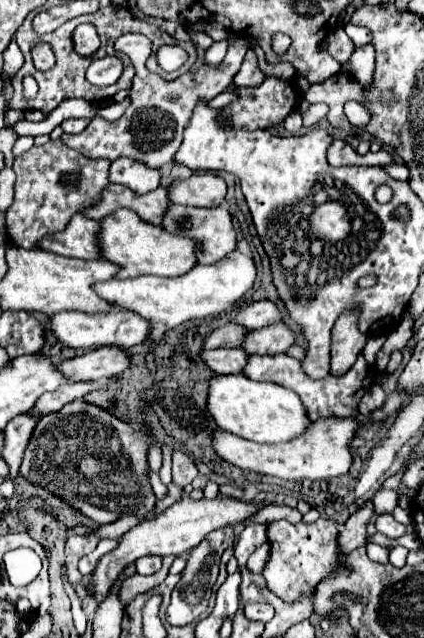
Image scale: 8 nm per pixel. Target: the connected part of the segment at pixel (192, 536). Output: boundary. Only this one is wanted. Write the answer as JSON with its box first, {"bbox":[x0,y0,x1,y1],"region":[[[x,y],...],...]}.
{"bbox":[87,498,263,602],"region":[[[183,498],[179,502],[175,502],[172,506],[167,508],[164,512],[161,512],[155,518],[151,520],[141,520],[135,528],[131,528],[129,532],[123,534],[123,538],[119,540],[117,548],[111,550],[111,554],[105,554],[103,558],[99,558],[95,570],[93,570],[93,576],[91,576],[91,582],[89,582],[89,588],[87,592],[91,596],[95,596],[97,602],[103,602],[103,598],[107,596],[109,588],[113,586],[113,582],[117,580],[117,576],[123,572],[123,568],[131,562],[135,562],[137,558],[147,555],[169,556],[169,554],[183,554],[185,550],[191,550],[195,548],[211,530],[217,530],[221,526],[227,526],[227,524],[237,524],[241,522],[243,518],[247,516],[253,516],[259,508],[263,508],[263,504],[251,504],[251,502],[241,502],[241,500],[235,500],[235,498],[229,498],[229,500],[221,500],[221,498],[215,498],[215,500],[199,500],[199,502],[193,502],[189,498]]]}

